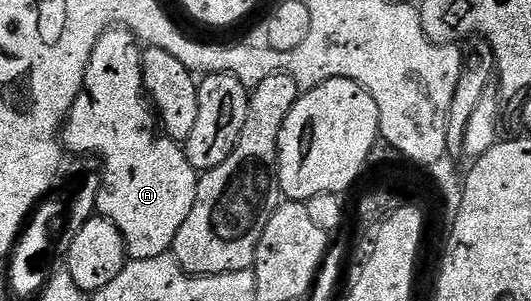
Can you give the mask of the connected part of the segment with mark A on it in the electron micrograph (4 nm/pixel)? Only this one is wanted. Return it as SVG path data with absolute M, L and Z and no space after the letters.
M125 27L107 31L97 41L85 73L83 91L75 98L73 109L61 132L61 142L72 156L98 156L102 160L103 184L100 187L98 214L120 230L132 260L152 259L168 254L174 248L177 232L193 210L199 175L189 165L187 152L157 130L157 119L143 90L143 51L140 40Z

